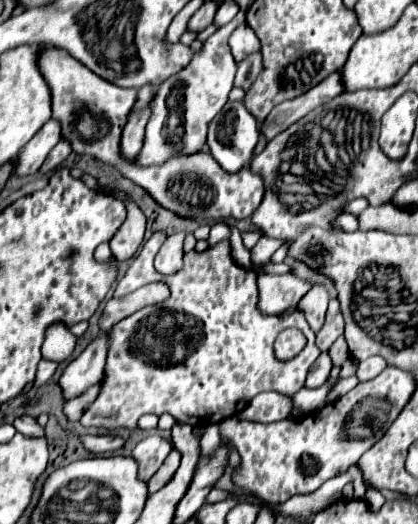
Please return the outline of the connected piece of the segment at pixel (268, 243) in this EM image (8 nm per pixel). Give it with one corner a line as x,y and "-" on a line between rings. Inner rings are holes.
262,235
257,244
250,251
252,263
258,264
269,262
273,253
282,245
282,241

